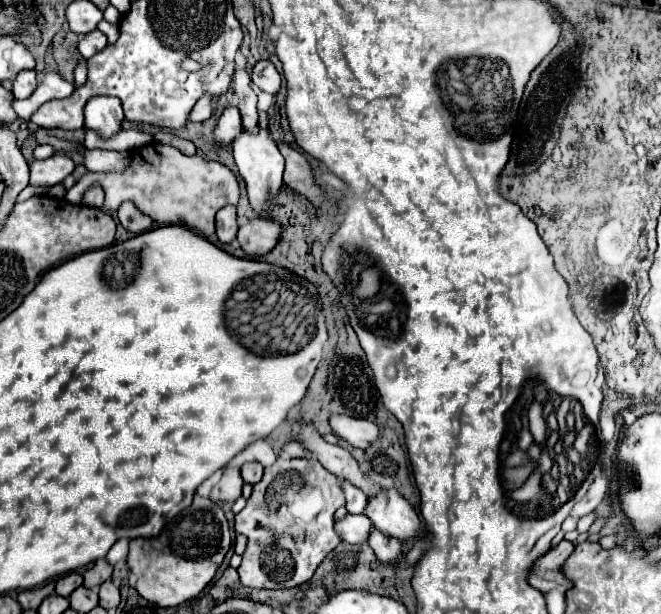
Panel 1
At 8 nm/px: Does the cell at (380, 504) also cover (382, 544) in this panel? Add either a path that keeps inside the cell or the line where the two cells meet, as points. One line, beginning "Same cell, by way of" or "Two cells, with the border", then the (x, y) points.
Two cells, with the border (373, 526), (376, 529), (379, 529), (382, 533), (388, 534), (390, 537), (396, 537), (396, 539), (399, 539), (401, 542)

